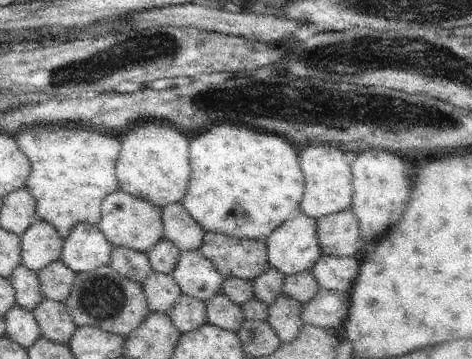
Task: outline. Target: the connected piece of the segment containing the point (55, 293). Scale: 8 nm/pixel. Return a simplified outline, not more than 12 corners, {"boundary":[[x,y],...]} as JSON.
{"boundary":[[56,259],[39,271],[46,298],[65,303],[76,274]]}

